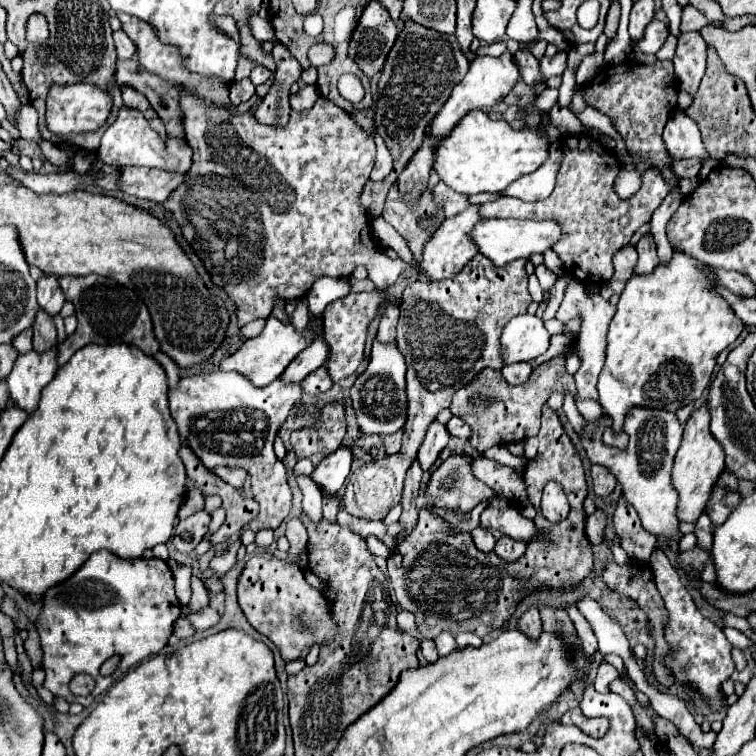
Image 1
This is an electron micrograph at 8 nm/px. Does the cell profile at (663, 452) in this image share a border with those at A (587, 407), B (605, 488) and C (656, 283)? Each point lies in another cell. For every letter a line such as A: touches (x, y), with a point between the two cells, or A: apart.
A: touches (594, 420)
B: touches (608, 468)
C: touches (644, 407)

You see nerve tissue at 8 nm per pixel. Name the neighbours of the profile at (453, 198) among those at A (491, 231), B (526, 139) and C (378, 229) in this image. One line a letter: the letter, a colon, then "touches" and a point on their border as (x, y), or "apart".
A: apart
B: touches (454, 188)
C: apart

